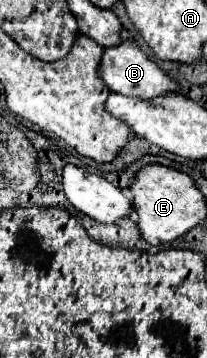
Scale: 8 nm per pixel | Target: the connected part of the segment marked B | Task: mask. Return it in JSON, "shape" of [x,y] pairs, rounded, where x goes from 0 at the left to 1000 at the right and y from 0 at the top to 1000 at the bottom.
{"shape":[[[594,112],[556,134],[507,134],[498,168],[478,184],[478,212],[527,240],[536,257],[565,257],[594,268],[643,268],[643,274],[691,274],[691,279],[729,279],[729,274],[758,274],[787,263],[836,263],[836,257],[874,251],[865,229],[845,229],[797,196],[778,196],[643,112]]]}

